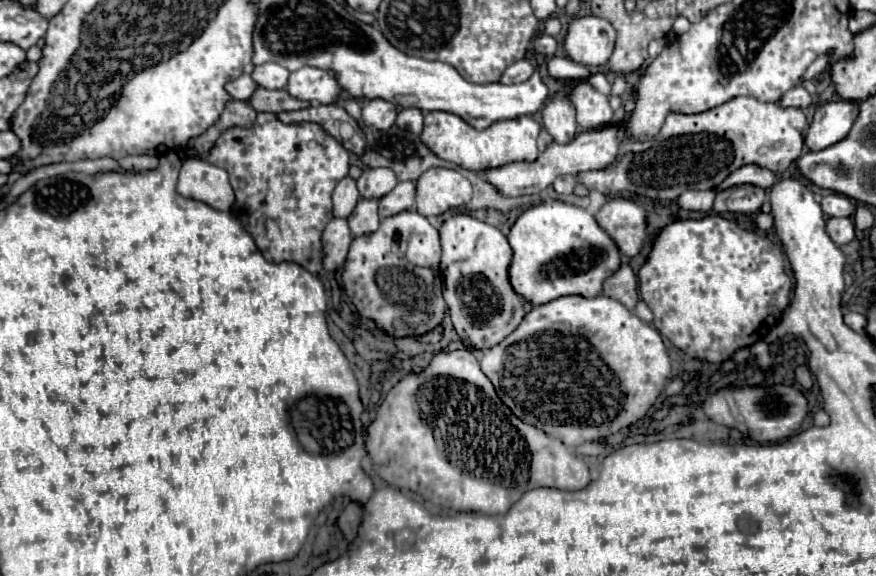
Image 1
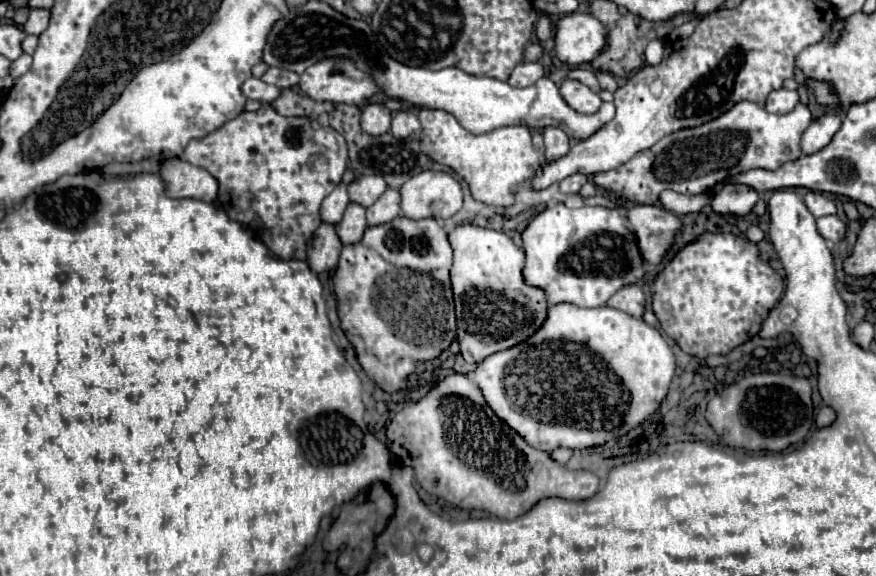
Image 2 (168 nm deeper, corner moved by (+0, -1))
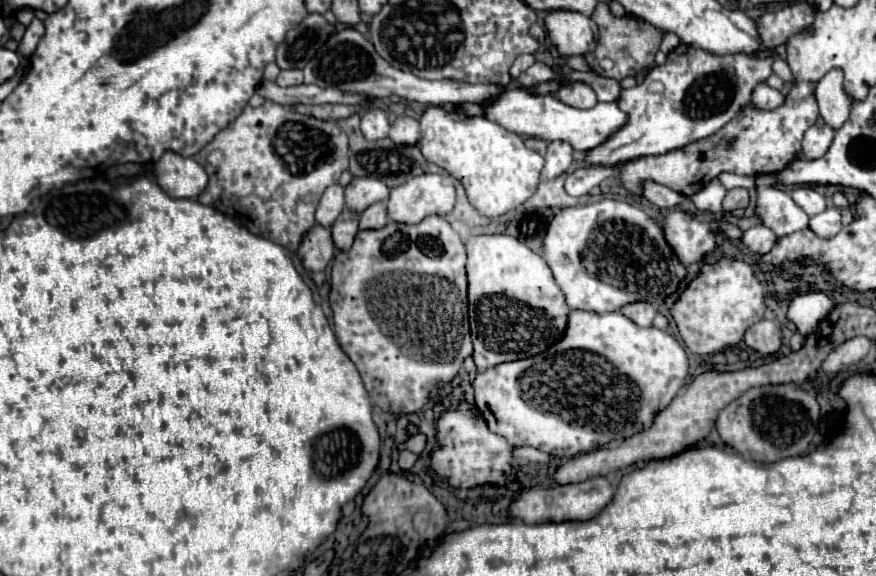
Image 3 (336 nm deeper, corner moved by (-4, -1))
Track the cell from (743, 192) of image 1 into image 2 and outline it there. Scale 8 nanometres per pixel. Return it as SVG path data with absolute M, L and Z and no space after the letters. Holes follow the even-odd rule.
M724 185L712 197L712 209L716 213L748 215L758 203L758 193L748 185Z

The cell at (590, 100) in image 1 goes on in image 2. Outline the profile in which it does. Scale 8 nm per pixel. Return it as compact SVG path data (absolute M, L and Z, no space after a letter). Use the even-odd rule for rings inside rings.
M566 79L560 87L560 93L564 97L564 101L578 113L582 115L592 115L600 109L602 105L602 99L590 91L584 83L580 81L574 81L574 79Z

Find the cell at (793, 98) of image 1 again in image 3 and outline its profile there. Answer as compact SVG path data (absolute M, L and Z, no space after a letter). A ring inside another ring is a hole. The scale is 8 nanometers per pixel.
M760 83L754 87L750 103L758 109L776 109L776 107L780 107L780 103L784 103L784 95L778 89L772 89L772 87Z

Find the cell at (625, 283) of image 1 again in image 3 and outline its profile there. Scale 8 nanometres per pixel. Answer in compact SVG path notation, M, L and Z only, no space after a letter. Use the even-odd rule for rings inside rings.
M630 303L628 307L622 307L620 311L630 321L634 321L638 327L650 327L654 321L654 315L658 313L656 307L650 303Z

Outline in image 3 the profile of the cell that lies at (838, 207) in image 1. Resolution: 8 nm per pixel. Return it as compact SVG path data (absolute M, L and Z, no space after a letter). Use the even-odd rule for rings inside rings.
M798 187L792 191L792 199L798 207L804 209L804 213L808 213L810 217L824 211L826 209L826 199L824 195L820 195L816 189L812 187Z

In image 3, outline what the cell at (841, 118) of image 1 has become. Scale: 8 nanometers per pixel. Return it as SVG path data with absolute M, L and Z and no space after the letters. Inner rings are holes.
M812 125L806 133L804 133L804 141L802 141L802 155L806 159L818 159L822 157L830 143L834 139L834 129L828 125Z

